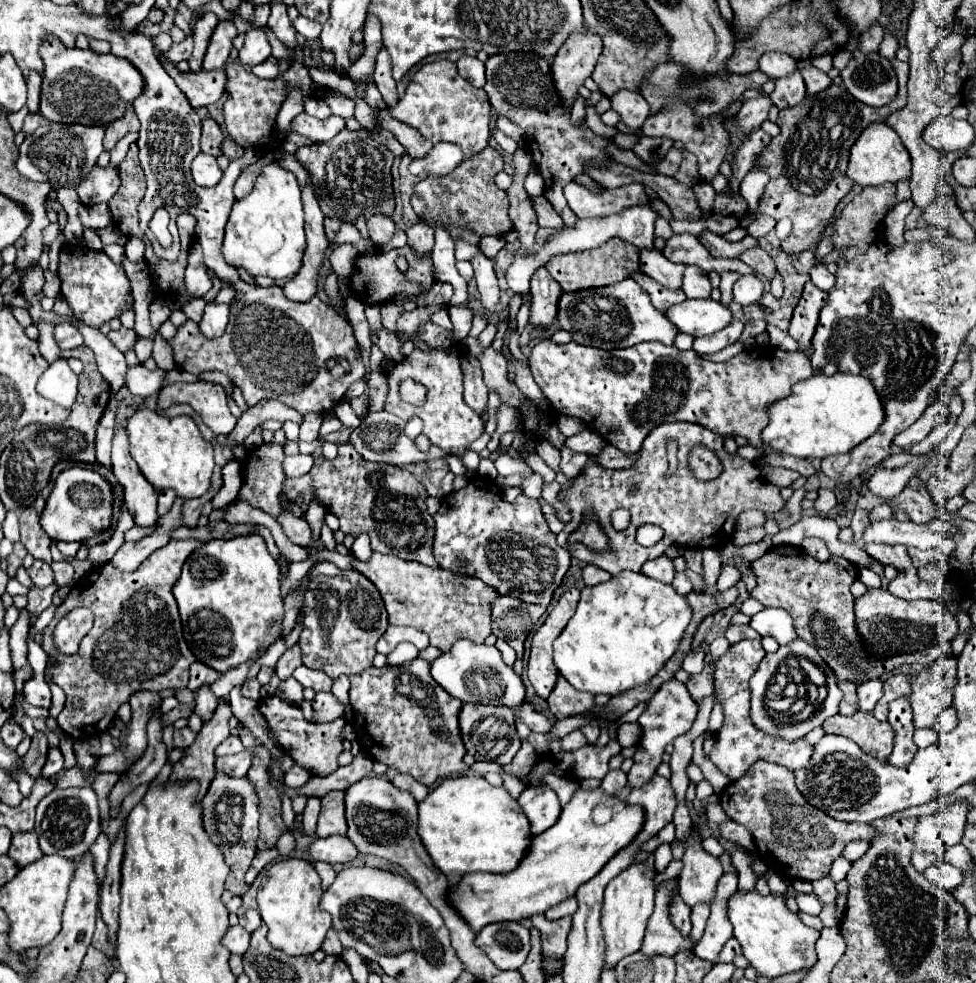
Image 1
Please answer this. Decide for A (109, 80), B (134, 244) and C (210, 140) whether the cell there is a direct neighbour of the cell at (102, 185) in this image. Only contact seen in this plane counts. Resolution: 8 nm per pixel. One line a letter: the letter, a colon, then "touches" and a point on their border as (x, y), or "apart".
A: apart
B: apart
C: apart

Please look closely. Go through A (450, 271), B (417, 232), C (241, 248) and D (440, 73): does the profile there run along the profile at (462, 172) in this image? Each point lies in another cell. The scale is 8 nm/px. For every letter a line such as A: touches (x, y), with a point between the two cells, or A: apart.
A: touches (443, 225)
B: touches (427, 221)
C: apart
D: touches (475, 154)

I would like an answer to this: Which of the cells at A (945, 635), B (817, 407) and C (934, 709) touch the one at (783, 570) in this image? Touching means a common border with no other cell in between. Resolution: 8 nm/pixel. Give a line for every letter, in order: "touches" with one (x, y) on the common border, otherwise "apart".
A: touches (888, 655)
B: apart
C: touches (935, 660)

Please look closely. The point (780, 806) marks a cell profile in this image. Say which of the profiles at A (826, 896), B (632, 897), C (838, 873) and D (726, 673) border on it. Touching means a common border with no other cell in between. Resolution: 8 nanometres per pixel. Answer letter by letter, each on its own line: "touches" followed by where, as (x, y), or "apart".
A: touches (821, 877)
B: apart
C: touches (831, 864)
D: touches (767, 761)

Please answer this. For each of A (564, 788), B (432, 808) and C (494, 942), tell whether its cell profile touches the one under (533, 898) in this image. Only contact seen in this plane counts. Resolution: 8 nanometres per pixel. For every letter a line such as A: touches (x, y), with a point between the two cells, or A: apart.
A: touches (557, 794)
B: touches (518, 863)
C: touches (498, 921)

